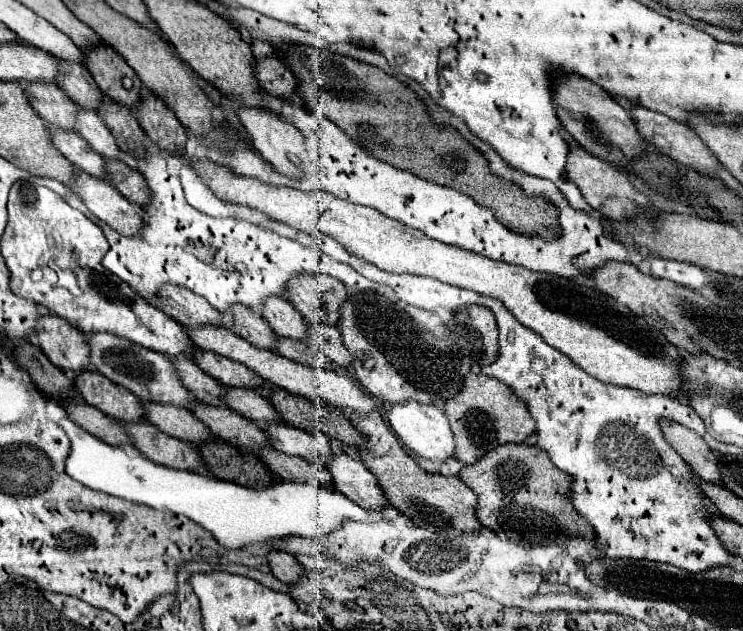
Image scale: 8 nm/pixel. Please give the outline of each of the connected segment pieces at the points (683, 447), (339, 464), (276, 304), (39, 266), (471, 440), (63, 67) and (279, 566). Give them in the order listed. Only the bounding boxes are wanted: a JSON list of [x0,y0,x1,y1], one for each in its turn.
[[659,420,723,484],[327,454,387,510],[261,296,307,340],[1,180,193,358],[443,372,535,464],[57,60,103,110],[267,550,303,582]]

